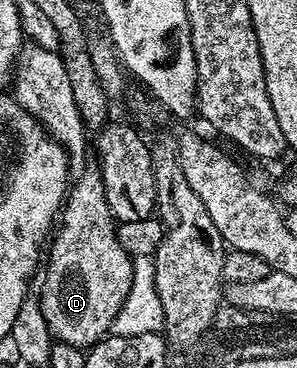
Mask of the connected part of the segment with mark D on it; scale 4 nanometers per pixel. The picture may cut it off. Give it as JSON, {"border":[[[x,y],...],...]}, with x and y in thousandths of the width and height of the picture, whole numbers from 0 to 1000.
{"border":[[[333,462],[283,465],[269,489],[239,500],[236,527],[209,565],[209,606],[212,595],[215,611],[205,622],[199,614],[195,630],[172,652],[172,707],[162,715],[162,739],[148,747],[148,783],[128,793],[141,861],[155,861],[155,883],[175,899],[178,924],[202,924],[273,948],[306,948],[374,902],[377,878],[438,796],[451,704],[401,660],[397,606],[357,546],[350,495]]]}

